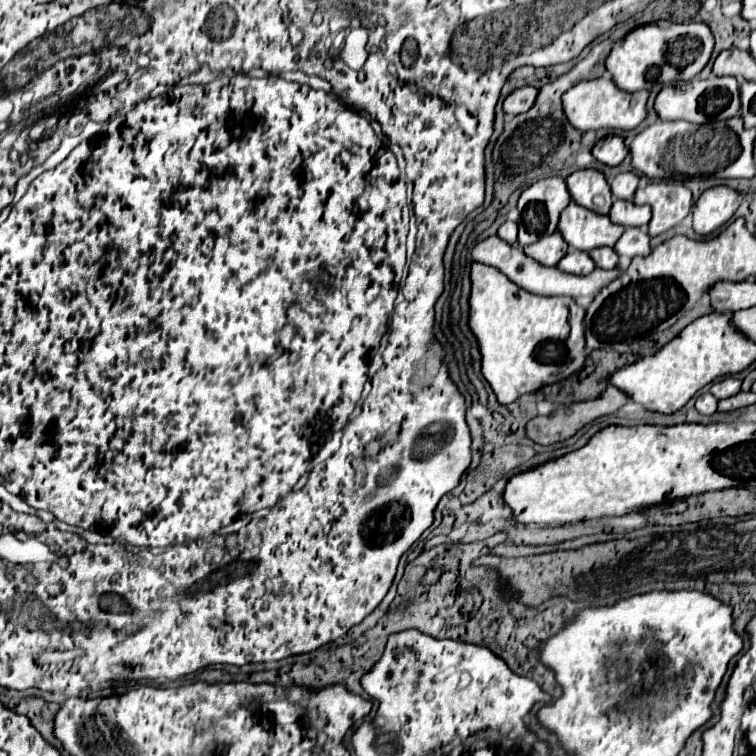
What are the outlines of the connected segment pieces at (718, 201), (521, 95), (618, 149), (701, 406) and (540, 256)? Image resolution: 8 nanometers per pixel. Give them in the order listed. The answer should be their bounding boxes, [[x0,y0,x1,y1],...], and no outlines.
[[693,185,739,235],[503,87,537,115],[593,135,627,165],[695,393,717,415],[523,233,567,267]]

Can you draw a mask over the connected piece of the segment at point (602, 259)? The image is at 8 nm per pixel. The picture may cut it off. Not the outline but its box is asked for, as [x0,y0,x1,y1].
[589,247,617,269]

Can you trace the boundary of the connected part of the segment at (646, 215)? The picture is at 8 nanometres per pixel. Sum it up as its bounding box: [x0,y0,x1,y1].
[609,201,651,227]

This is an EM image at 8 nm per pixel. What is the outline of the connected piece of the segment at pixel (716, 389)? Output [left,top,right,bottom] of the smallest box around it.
[711,377,741,399]

